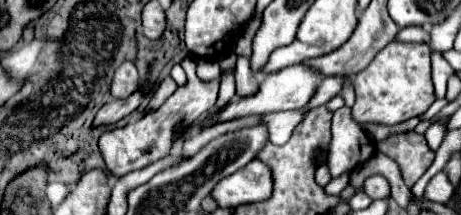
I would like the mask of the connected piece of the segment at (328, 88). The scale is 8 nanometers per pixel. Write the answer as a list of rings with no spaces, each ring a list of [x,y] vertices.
[[[333,76],[333,78],[321,78],[317,90],[315,90],[315,96],[311,98],[311,102],[303,108],[313,108],[313,106],[323,106],[329,98],[337,96],[341,92],[341,78]]]

